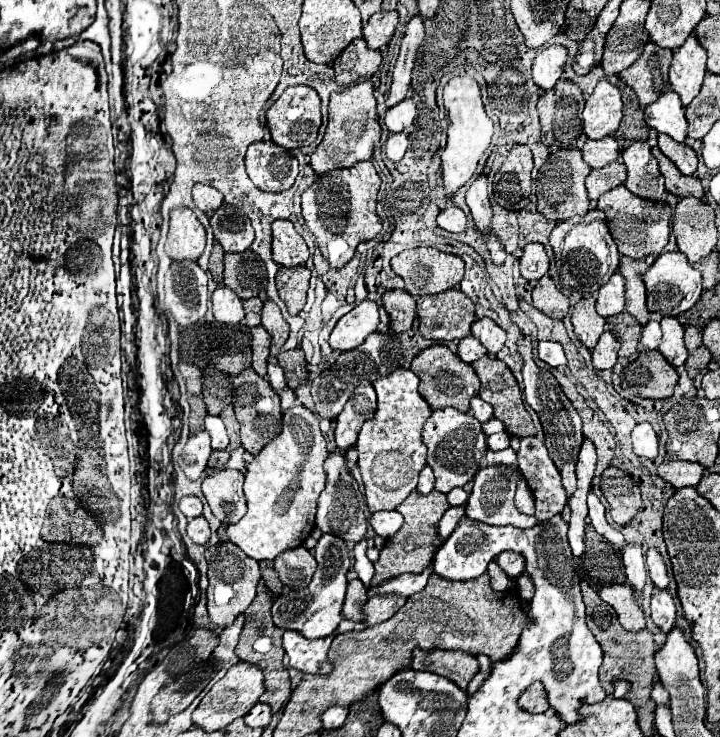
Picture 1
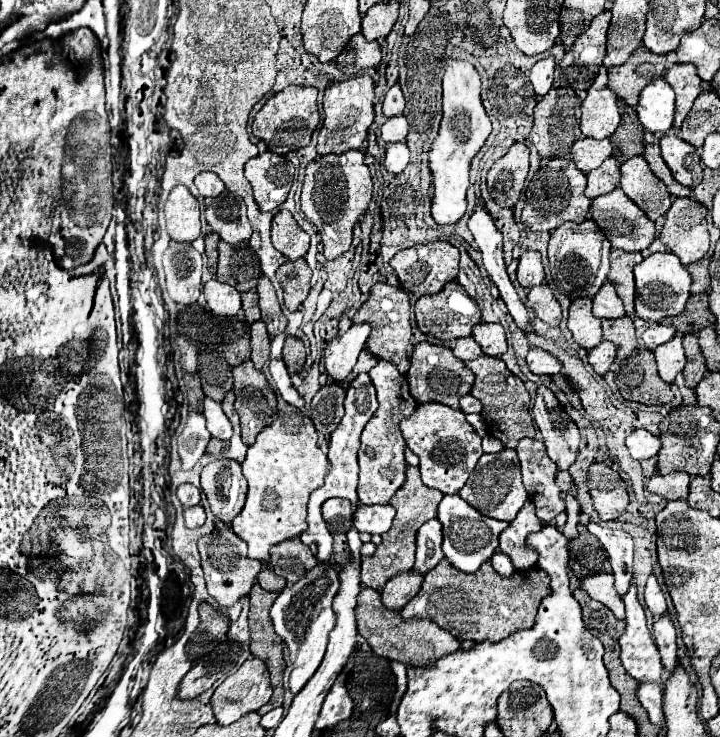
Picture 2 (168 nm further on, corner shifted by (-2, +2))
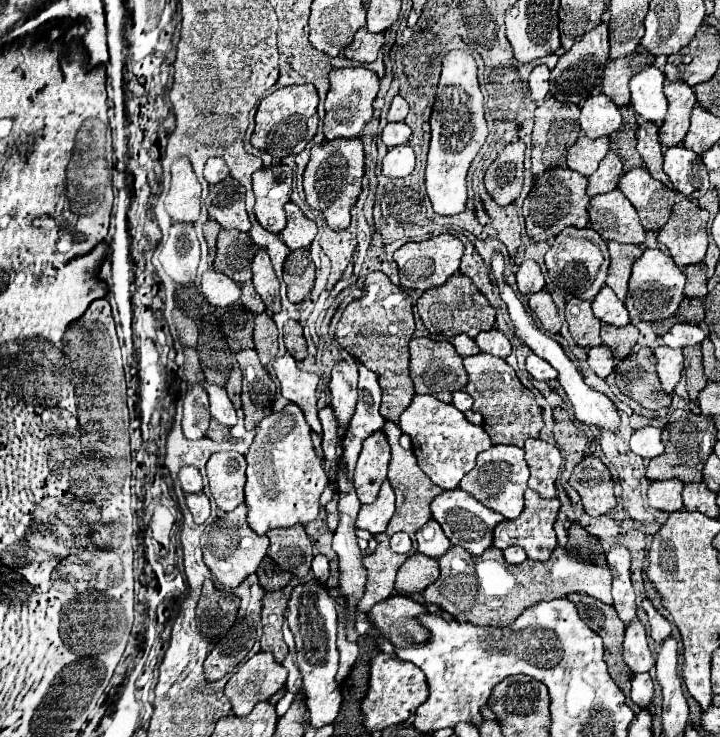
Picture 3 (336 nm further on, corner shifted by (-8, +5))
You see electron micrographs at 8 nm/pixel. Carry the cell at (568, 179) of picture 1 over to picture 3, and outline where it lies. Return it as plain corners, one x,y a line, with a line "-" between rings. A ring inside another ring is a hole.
549,168
545,170
533,184
533,190
523,202
523,216
527,224
527,234
535,240
551,240
555,238
563,228
575,226
585,228
587,218
587,206
589,196
585,194
587,178
571,168

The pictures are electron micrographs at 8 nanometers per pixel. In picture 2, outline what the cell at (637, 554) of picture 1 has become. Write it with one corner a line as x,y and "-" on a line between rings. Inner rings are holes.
631,585
629,593
623,597
625,601
625,631
619,637
621,645
621,663
625,671
637,679
639,683
657,681
663,673
661,657
651,639
645,621
645,609
637,601
637,589

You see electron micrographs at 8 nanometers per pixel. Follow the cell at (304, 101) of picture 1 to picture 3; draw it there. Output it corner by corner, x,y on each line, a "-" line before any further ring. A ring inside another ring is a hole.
313,84
285,86
269,94
261,100
255,114
255,132
251,136
251,144
269,152
273,158
285,158
289,154
299,154
311,142
317,132
319,114
317,114
317,90

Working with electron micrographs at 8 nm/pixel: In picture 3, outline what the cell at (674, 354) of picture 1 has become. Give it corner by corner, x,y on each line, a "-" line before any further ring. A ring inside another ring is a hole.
657,346
653,352
657,358
657,374
661,380
661,388
665,392
673,392
683,372
685,362
683,352
681,348
669,348
669,346

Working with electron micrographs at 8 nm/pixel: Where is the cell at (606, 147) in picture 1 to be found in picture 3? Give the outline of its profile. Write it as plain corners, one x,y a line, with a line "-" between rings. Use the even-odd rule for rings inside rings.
581,136
567,154
567,166
583,176
591,176
607,152
609,152
609,138
603,136
591,140
587,136

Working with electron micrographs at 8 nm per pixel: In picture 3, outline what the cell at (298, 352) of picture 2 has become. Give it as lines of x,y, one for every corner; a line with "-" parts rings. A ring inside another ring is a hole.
289,320
283,330
285,330
285,348
287,348
287,352
289,352
297,362
305,360
305,358
307,358
307,342
305,342
301,324
295,322
295,320

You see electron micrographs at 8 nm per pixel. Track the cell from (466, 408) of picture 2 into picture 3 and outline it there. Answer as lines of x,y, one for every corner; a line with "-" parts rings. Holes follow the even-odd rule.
457,392
457,394
453,394
453,406
459,408
461,412
467,412
473,406
473,398
467,392

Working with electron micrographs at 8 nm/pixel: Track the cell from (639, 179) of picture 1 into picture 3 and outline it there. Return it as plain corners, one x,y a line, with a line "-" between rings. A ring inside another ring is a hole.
645,166
625,172
619,180
619,190
625,192
637,208
645,230
659,230
665,226
671,206
675,204
675,194
671,194
663,182
655,180

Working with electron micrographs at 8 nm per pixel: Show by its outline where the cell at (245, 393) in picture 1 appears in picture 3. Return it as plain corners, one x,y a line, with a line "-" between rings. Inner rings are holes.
243,350
237,354
239,368
243,370
243,412
245,412
245,428
253,430
265,416
273,414
275,402
275,382
261,366
255,350

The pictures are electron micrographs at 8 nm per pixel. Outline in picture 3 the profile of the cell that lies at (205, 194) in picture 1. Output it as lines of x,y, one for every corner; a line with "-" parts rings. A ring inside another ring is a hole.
209,158
207,164
205,164
205,170
203,170
203,176
209,184
219,184
225,176
229,174
225,162
221,158

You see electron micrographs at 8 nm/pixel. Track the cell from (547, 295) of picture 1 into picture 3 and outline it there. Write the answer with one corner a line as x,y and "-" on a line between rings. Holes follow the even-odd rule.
539,290
539,292
531,294
529,308
549,334
557,334
561,330
561,318
557,314
557,304
553,302
553,298
547,290

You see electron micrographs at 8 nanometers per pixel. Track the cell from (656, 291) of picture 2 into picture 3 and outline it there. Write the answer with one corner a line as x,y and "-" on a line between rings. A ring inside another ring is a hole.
645,250
643,256
635,260
631,280
629,280
629,292
627,292
625,306
631,314
631,320
633,322
639,322
639,320
655,322
655,320
663,320
675,314
681,300
685,298
685,282
687,282
687,276
683,274
681,268
677,268
675,260
669,254
661,250

